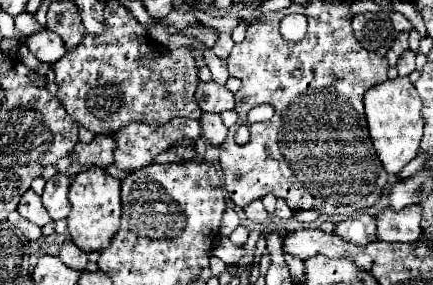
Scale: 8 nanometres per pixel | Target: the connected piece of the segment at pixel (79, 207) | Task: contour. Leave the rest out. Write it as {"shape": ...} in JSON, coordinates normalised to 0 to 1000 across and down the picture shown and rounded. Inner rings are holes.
{"shape":[[[210,586],[169,628],[159,656],[164,747],[155,761],[155,782],[159,782],[159,818],[169,853],[196,888],[238,881],[266,832],[266,811],[275,804],[275,775],[279,775],[275,670],[279,670],[279,635],[247,614],[233,586]]]}

